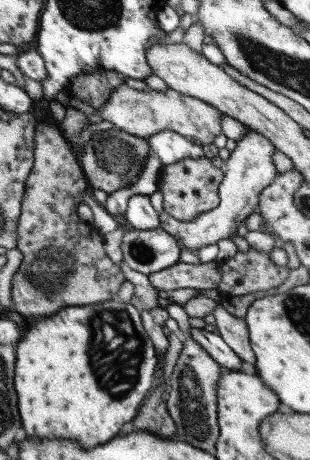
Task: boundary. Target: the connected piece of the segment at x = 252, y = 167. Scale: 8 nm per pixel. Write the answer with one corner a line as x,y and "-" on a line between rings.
249,132
247,136
243,136
237,142
235,150
229,154
229,160
223,164
225,178
219,184
219,206
203,214
197,214
193,220
177,220
169,216
167,212
161,212
159,220
161,220
161,228
165,230
165,234
169,234
181,250
189,250
193,254
197,254
197,250
201,250
203,246
217,244
221,240
229,240
231,236
235,236
239,224
245,218
249,218
249,214
253,214
255,208
259,206
257,204
259,194
279,174
271,160
273,152
275,152
275,146
259,132

